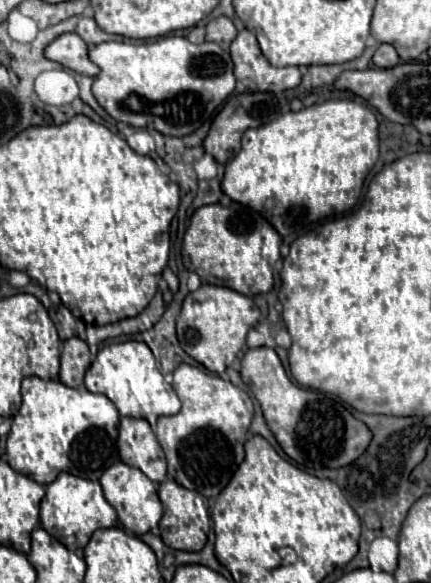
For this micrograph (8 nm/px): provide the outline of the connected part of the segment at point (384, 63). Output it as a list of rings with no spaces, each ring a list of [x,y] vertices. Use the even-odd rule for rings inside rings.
[[[379,45],[379,49],[373,55],[373,63],[377,67],[395,67],[401,63],[401,59],[391,45]]]

